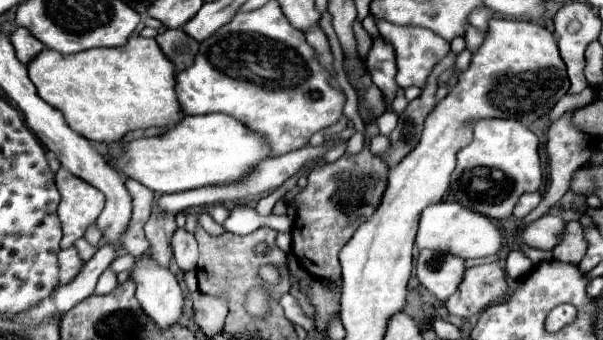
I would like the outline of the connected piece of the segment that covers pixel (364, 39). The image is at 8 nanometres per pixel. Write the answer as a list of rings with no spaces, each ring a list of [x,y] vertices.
[[[356,22],[356,24],[354,24],[354,34],[356,34],[356,42],[358,42],[358,54],[360,54],[360,58],[364,60],[364,58],[368,56],[368,52],[370,52],[372,38],[366,34],[366,30],[362,28],[362,24],[360,24],[360,22]]]

